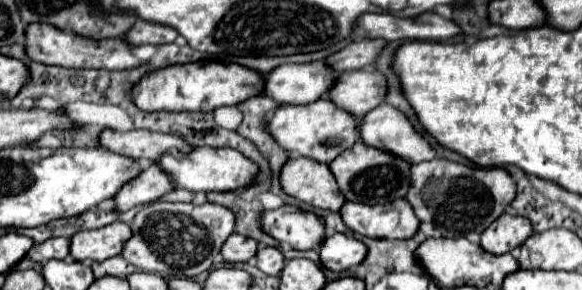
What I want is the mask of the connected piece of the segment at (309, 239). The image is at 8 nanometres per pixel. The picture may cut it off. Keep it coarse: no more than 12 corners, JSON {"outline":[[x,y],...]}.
{"outline":[[293,205],[259,215],[261,229],[293,249],[317,249],[323,221]]}

